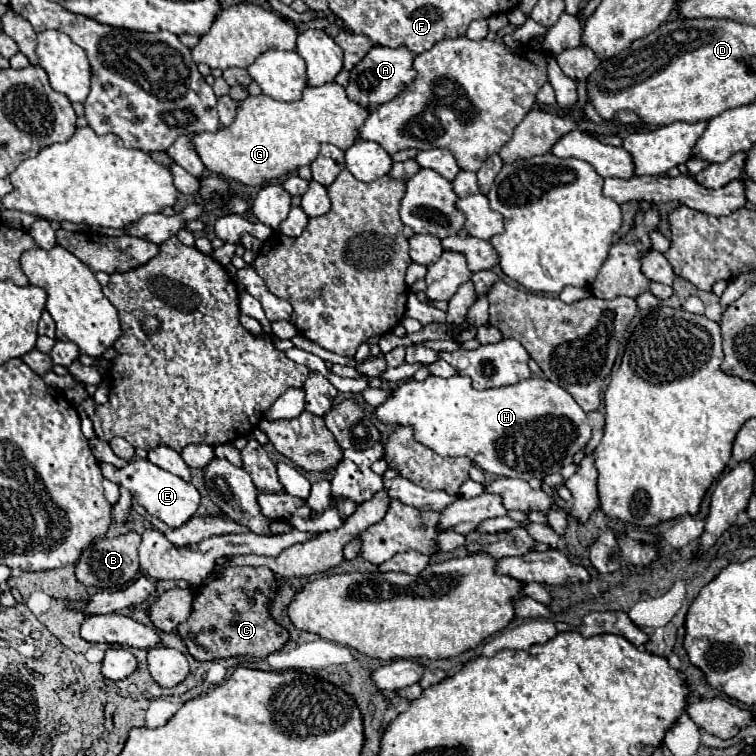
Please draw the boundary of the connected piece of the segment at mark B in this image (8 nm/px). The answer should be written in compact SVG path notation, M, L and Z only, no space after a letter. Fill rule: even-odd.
M128 532L112 540L108 538L94 540L94 544L84 548L82 556L76 562L78 582L92 588L106 588L106 590L124 588L138 574L138 546L140 546L140 536L136 532Z

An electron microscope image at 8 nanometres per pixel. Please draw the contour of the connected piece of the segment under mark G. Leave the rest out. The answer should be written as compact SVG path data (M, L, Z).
M336 82L306 88L298 102L278 102L266 94L248 96L240 102L236 120L228 128L220 128L214 134L196 134L194 146L210 172L248 186L262 186L298 170L300 166L312 164L324 142L342 150L360 142L358 128L362 128L370 112L372 108L354 104L354 100L346 96L346 88Z

